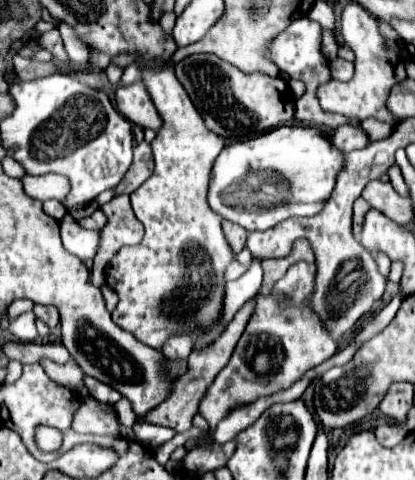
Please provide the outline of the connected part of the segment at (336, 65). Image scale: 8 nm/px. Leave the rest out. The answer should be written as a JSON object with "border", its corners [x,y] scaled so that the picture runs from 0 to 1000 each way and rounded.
{"border":[[[812,119],[807,127],[798,127],[798,160],[812,165],[812,169],[841,169],[841,165],[851,165],[851,148],[855,148],[851,131],[841,131],[841,127],[822,123],[822,119]]]}

